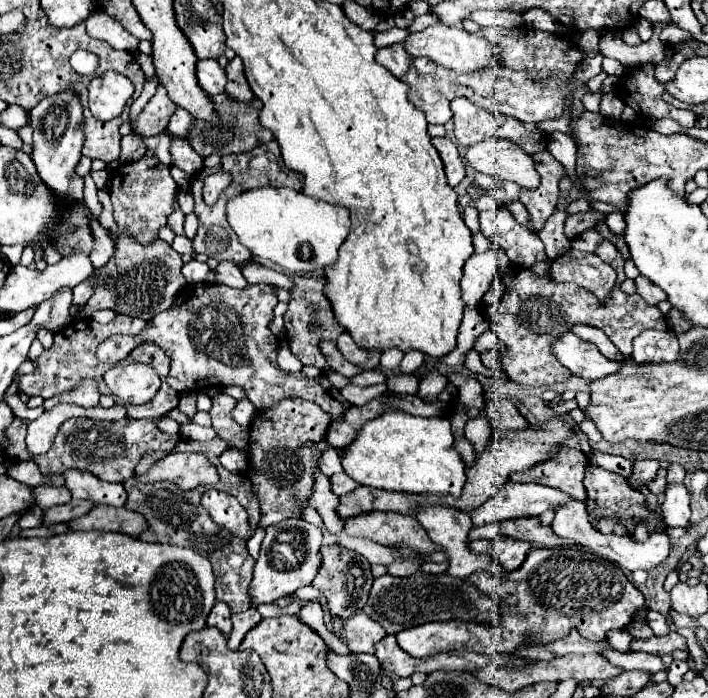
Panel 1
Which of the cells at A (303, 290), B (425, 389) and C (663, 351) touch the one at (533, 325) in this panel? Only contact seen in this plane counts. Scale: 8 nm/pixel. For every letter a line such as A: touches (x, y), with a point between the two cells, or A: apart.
A: apart
B: apart
C: touches (641, 332)

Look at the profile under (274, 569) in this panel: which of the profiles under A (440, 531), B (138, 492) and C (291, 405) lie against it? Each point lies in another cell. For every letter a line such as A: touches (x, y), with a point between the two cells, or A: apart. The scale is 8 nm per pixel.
A: apart
B: touches (249, 584)
C: touches (283, 520)

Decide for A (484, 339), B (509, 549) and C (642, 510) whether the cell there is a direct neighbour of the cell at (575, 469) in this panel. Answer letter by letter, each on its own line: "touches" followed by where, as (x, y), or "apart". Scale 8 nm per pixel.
A: apart
B: apart
C: touches (583, 482)

